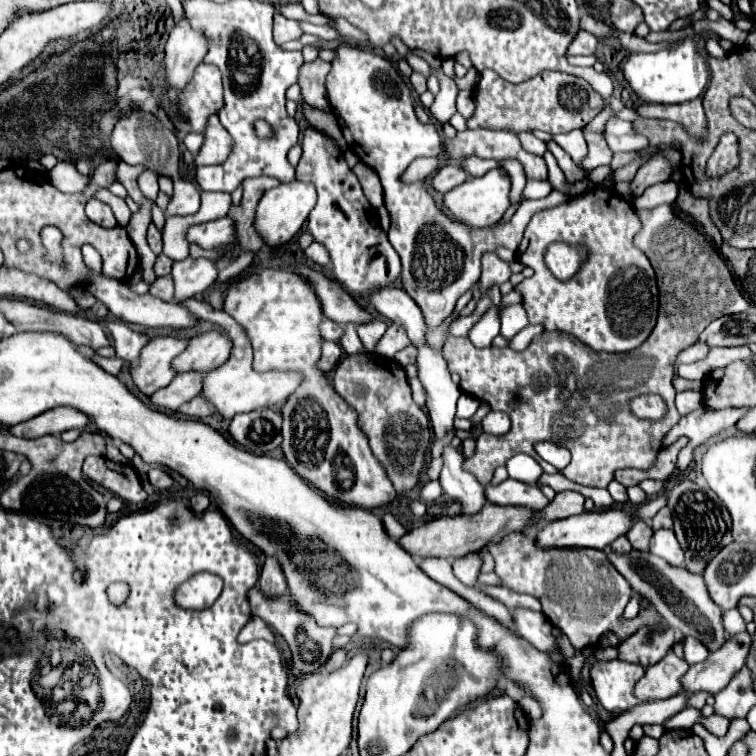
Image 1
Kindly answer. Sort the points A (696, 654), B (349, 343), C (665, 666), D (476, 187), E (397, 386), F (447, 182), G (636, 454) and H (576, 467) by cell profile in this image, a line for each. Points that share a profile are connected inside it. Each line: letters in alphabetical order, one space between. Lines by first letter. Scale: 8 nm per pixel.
A
B
C
D
E
F
G H

